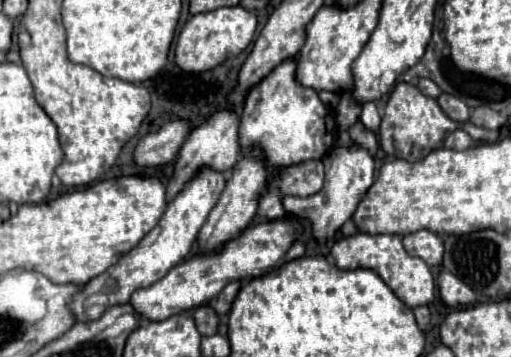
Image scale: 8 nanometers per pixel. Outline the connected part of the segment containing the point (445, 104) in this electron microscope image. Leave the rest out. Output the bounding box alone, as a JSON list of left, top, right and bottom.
[438,94,470,122]

